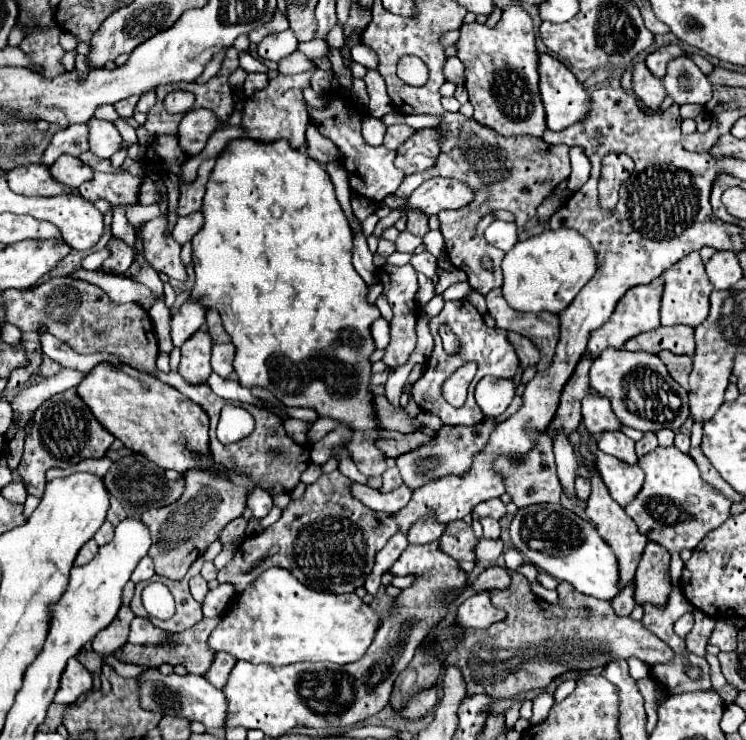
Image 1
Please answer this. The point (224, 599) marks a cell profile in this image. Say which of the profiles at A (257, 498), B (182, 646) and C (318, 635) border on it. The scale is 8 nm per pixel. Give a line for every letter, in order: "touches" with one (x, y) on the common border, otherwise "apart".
A: apart
B: touches (212, 617)
C: touches (229, 606)

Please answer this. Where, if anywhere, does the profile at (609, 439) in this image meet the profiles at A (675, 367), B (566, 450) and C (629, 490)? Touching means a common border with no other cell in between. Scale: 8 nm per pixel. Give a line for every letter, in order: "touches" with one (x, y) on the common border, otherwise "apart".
A: apart
B: apart
C: touches (613, 454)

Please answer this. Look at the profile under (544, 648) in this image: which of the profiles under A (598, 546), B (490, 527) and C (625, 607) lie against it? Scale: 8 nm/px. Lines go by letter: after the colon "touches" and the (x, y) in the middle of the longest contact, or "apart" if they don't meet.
A: touches (584, 592)
B: apart
C: touches (616, 612)

